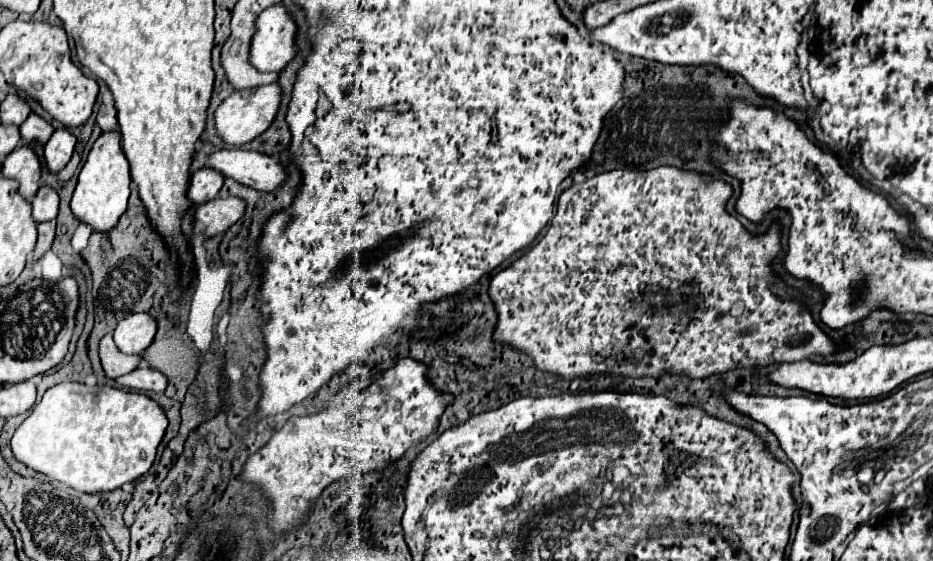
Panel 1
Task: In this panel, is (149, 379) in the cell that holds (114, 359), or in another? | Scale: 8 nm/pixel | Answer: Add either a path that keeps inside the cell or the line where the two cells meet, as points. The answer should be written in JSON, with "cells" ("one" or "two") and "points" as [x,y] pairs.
{"cells":"two","points":[[114,380],[116,378],[119,378],[120,376],[129,374],[132,370],[136,370],[136,368],[139,368],[143,364]]}

